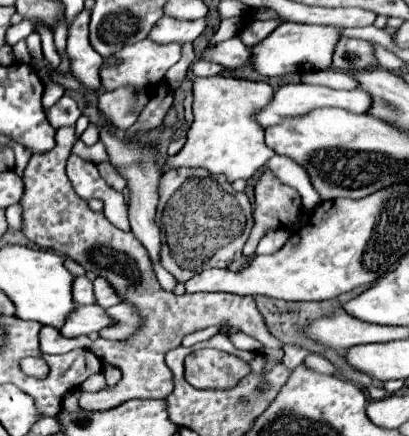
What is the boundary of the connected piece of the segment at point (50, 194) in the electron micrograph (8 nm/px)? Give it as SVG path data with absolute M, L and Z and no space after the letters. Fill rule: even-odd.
M61 128L57 130L57 148L29 160L23 172L25 194L19 202L23 208L21 232L39 248L59 252L61 256L81 264L85 270L105 278L121 296L121 302L129 302L143 320L143 324L127 340L95 340L91 344L91 352L101 360L111 360L111 364L121 370L123 378L115 388L103 388L93 394L81 392L81 410L103 412L109 408L117 408L125 400L133 398L165 398L169 392L173 392L173 374L165 364L165 354L181 346L185 334L203 330L207 326L237 328L239 332L259 340L265 348L279 348L281 342L269 336L269 330L265 328L265 322L257 312L253 296L221 292L175 296L173 292L167 292L159 286L143 244L131 232L121 232L119 228L115 228L103 212L93 212L87 202L81 200L71 188L65 174L65 164L75 140L75 128Z

